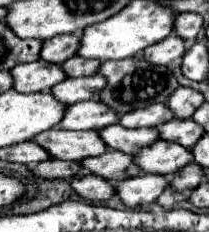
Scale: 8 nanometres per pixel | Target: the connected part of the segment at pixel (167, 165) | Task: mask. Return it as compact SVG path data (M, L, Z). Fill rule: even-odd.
M157 140L145 146L139 154L133 156L133 162L145 174L161 174L169 176L181 170L187 162L191 162L191 150L183 146L175 146L173 142Z

